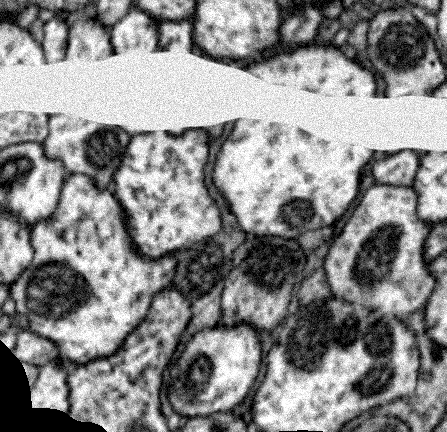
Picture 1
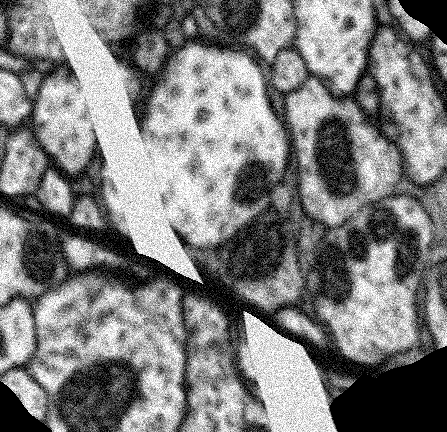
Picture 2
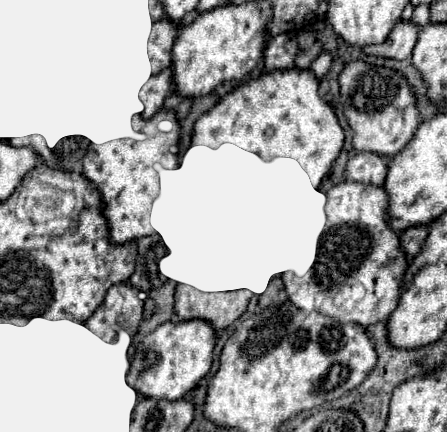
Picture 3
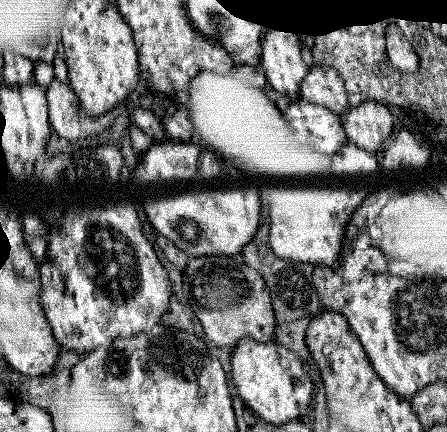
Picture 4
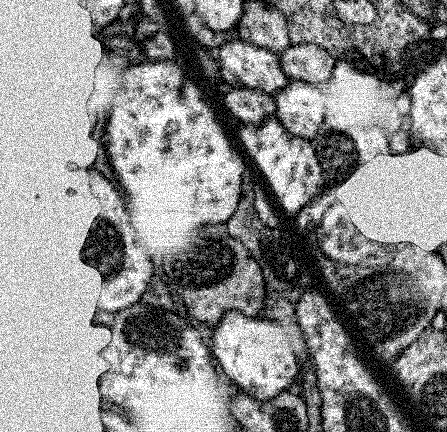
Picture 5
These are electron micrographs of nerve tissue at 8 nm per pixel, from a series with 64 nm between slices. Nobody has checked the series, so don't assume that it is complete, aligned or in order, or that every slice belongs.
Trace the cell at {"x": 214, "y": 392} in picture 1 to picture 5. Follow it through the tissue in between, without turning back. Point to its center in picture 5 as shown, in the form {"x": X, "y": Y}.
{"x": 254, "y": 355}

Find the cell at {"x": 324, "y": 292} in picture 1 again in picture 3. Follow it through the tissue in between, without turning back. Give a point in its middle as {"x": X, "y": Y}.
{"x": 274, "y": 295}

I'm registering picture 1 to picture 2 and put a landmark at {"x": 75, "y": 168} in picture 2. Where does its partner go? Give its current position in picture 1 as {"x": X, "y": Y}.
{"x": 217, "y": 44}

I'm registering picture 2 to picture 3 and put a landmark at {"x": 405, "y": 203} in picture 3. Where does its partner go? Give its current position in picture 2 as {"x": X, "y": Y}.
{"x": 335, "y": 61}

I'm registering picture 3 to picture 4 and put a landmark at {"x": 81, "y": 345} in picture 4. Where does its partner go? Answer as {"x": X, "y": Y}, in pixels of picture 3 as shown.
{"x": 371, "y": 315}

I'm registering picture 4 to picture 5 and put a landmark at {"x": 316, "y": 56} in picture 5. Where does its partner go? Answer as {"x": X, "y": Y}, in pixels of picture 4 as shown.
{"x": 370, "y": 112}

